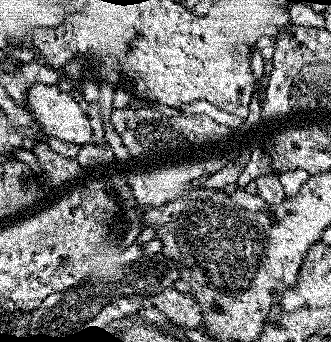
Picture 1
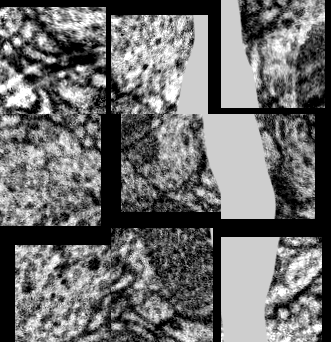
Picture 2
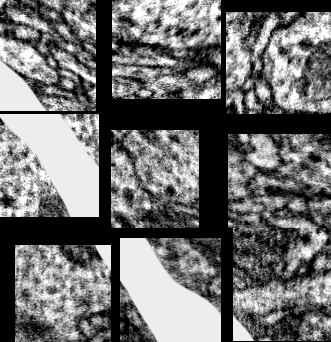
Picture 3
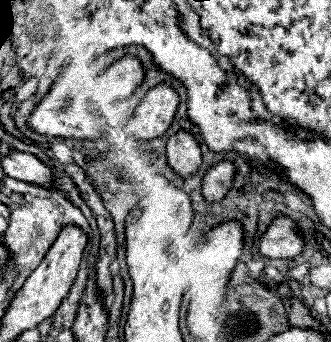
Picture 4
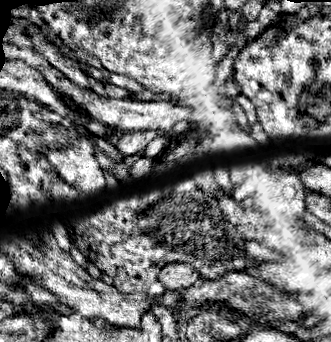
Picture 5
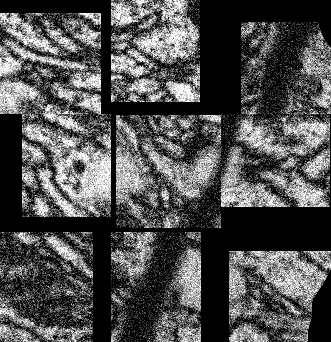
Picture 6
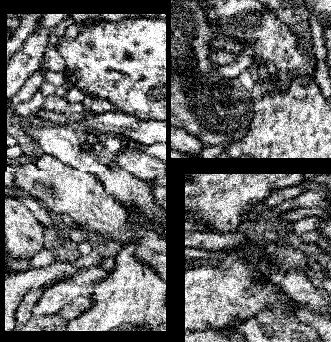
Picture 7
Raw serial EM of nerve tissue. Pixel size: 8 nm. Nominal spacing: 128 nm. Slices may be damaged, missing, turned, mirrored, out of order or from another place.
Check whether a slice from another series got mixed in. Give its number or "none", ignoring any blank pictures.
4

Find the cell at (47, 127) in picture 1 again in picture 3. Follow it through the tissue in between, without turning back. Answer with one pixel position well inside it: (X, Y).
(23, 57)

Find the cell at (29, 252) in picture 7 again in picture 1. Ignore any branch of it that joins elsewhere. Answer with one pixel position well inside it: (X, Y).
(179, 308)

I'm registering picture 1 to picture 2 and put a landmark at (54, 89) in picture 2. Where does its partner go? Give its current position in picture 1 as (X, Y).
(93, 107)

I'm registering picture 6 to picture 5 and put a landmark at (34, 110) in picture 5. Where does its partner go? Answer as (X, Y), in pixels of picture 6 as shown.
(24, 101)

